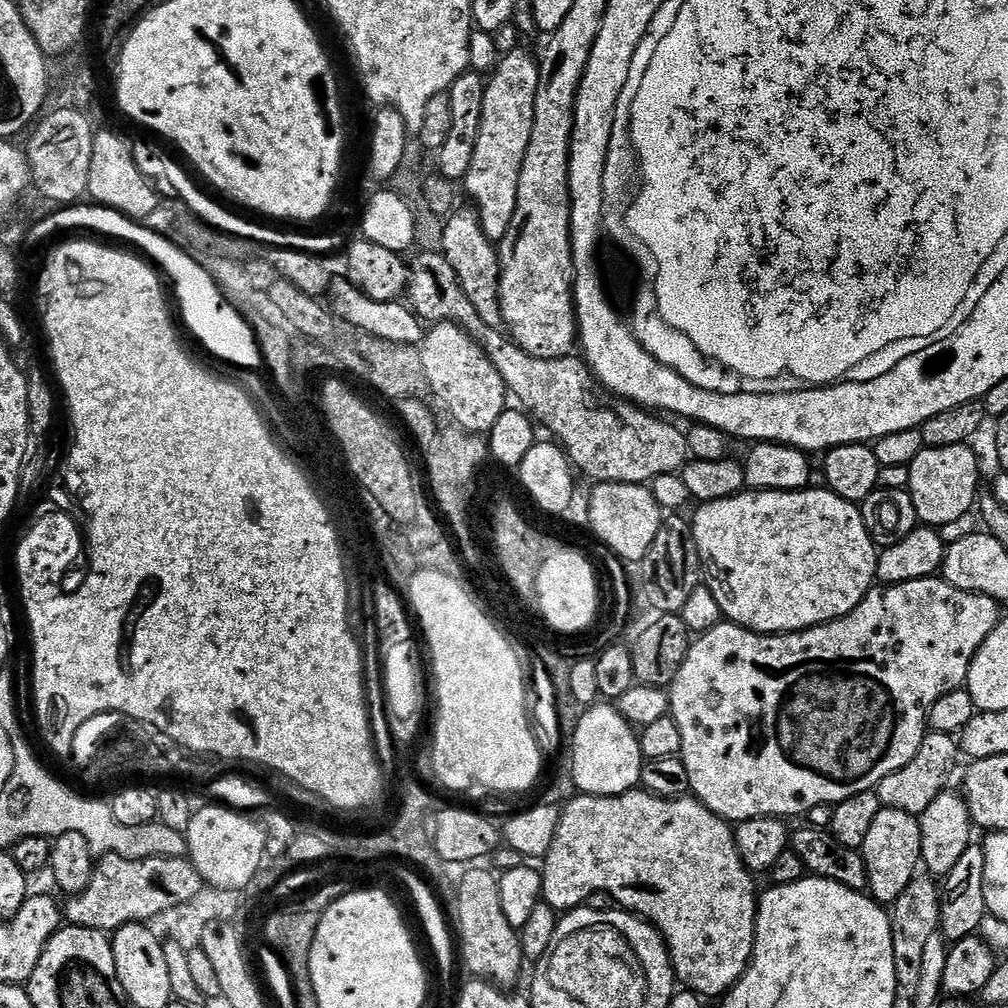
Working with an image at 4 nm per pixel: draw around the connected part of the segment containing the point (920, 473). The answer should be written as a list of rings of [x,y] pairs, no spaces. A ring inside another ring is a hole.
[[[925,446],[908,468],[909,482],[906,491],[912,495],[916,518],[921,525],[939,530],[977,507],[982,477],[979,472],[978,452],[972,446]]]

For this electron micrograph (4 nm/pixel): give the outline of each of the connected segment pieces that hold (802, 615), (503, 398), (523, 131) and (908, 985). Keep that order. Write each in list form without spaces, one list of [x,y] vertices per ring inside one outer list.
[[[812,486],[803,491],[743,490],[734,496],[701,503],[697,508],[697,512],[690,516],[690,523],[692,535],[696,537],[696,553],[700,556],[703,567],[706,569],[706,576],[709,576],[709,580],[706,580],[707,587],[712,589],[714,598],[718,598],[721,613],[731,623],[738,624],[750,632],[783,634],[800,632],[803,628],[817,628],[820,624],[828,624],[831,620],[837,620],[853,612],[876,580],[878,549],[866,530],[859,507],[855,503],[843,500],[827,487],[816,488],[816,486]]]
[[[433,323],[419,349],[431,395],[452,408],[453,421],[464,431],[488,434],[506,409],[510,393],[480,345],[456,324]]]
[[[516,48],[513,52],[506,51],[499,57],[499,63],[492,69],[490,75],[487,77],[484,86],[484,105],[482,106],[482,126],[478,130],[478,146],[474,150],[474,162],[470,162],[470,170],[465,174],[462,181],[462,188],[464,187],[470,195],[473,196],[474,207],[480,217],[480,224],[484,227],[484,232],[494,242],[499,242],[506,234],[506,230],[510,230],[510,218],[514,218],[514,206],[518,198],[518,178],[522,174],[522,162],[526,158],[526,146],[530,146],[530,130],[534,126],[534,98],[538,90],[538,78],[540,77],[540,65],[535,55],[531,56],[528,52],[523,52],[522,49]]]
[[[917,875],[896,902],[891,905],[892,941],[894,942],[894,970],[896,971],[897,1001],[915,1001],[918,994],[918,981],[922,975],[922,958],[929,938],[940,932],[940,905],[942,888],[931,875]]]

